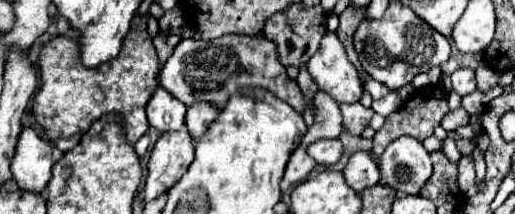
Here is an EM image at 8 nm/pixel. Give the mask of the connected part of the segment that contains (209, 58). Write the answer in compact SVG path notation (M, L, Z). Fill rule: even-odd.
M227 34L215 40L181 40L173 54L167 58L161 74L161 86L171 92L185 106L209 102L219 110L227 104L227 100L237 94L239 84L253 84L255 88L269 90L289 106L293 106L299 114L305 112L307 100L297 84L297 80L285 74L285 66L279 64L279 54L275 52L275 42L267 40L263 34L255 36L237 36Z

